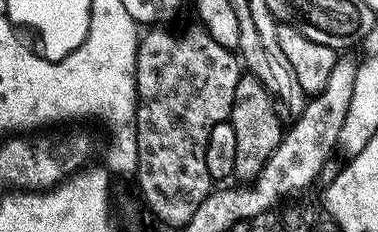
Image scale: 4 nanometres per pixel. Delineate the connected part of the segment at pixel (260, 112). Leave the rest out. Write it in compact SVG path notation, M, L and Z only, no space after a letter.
M245 72L238 79L238 87L234 87L234 103L232 104L230 122L234 127L235 134L233 169L235 180L255 182L260 172L266 167L268 160L280 148L282 122L276 113L271 95L252 73Z

